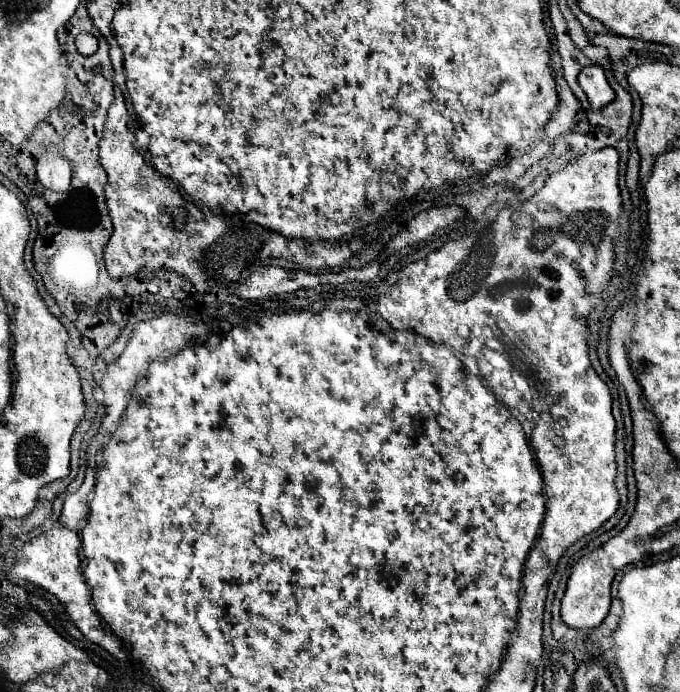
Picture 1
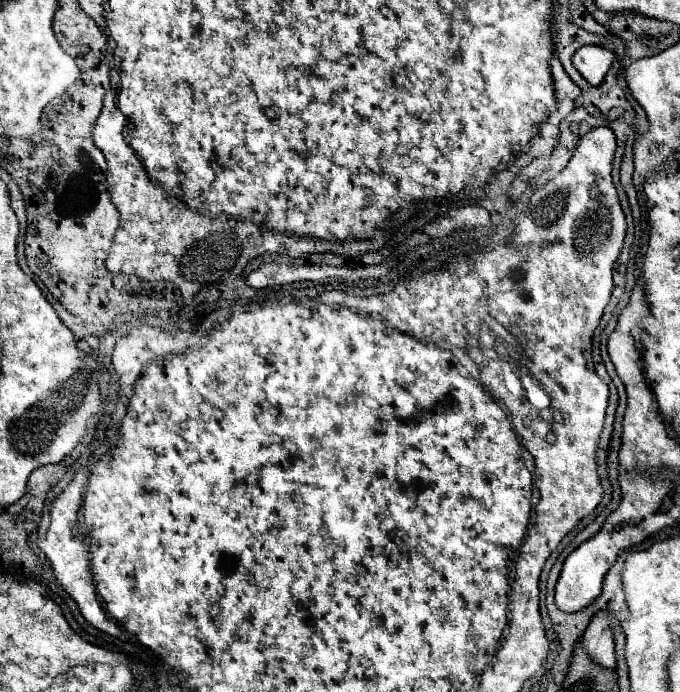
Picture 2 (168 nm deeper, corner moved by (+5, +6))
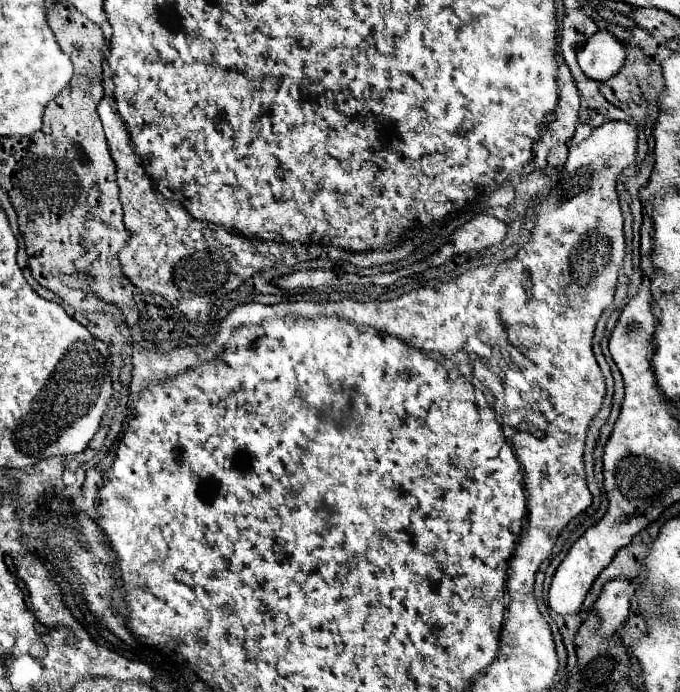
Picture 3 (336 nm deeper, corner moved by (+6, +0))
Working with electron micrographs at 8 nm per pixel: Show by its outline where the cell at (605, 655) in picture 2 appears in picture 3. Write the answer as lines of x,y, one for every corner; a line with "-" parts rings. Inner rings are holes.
613,579
605,583
599,599
595,601
595,611
601,615
601,635
609,637
627,619
635,583
637,579

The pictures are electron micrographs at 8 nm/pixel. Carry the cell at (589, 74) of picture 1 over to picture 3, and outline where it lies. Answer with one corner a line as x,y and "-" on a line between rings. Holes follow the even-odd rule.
607,29
597,31
591,39
587,39
585,47
577,53
579,67
589,79
611,79
627,59
625,43
619,41

